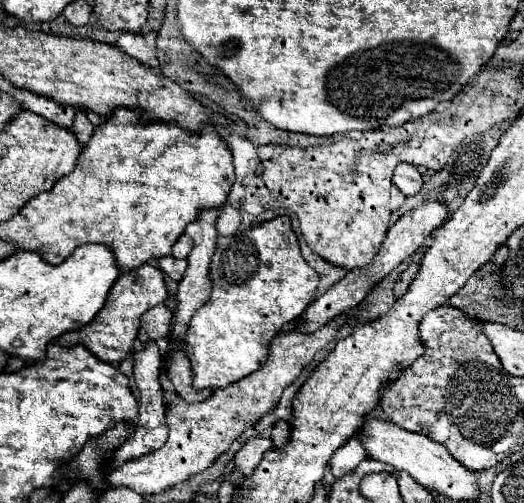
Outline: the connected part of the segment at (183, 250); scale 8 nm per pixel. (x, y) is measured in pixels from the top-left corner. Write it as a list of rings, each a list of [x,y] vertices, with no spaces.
[[[183,233],[183,235],[175,241],[175,245],[171,247],[171,255],[177,257],[177,259],[185,259],[185,257],[191,253],[191,249],[193,249],[193,241]]]

